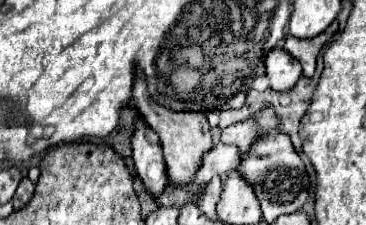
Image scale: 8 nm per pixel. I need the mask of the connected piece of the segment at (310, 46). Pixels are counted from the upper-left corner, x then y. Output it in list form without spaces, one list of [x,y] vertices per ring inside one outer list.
[[[335,20],[325,32],[321,32],[321,34],[315,36],[315,38],[299,40],[299,38],[287,36],[287,38],[285,38],[285,44],[283,44],[283,50],[287,50],[297,62],[301,62],[305,76],[313,76],[313,72],[315,72],[315,62],[317,62],[317,54],[321,52],[321,48],[325,46],[325,42],[337,32],[337,28],[339,28],[339,24],[337,24],[337,20]]]

